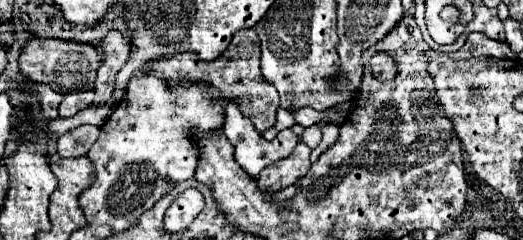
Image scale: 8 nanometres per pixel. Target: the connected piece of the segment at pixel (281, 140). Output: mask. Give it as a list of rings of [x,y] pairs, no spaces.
[[[228,100],[228,104],[226,104],[226,124],[224,124],[222,132],[226,134],[226,138],[228,138],[230,144],[234,146],[234,160],[236,160],[252,178],[256,178],[262,168],[266,168],[266,166],[270,166],[270,164],[282,160],[282,158],[290,156],[292,150],[296,148],[296,144],[304,142],[306,146],[316,148],[316,146],[320,144],[320,140],[322,140],[322,132],[320,132],[322,126],[324,126],[324,124],[314,124],[314,126],[306,128],[300,136],[294,134],[292,130],[282,130],[282,132],[278,132],[278,138],[276,138],[276,140],[266,142],[266,140],[256,132],[256,128],[254,128],[252,122],[248,120],[248,116],[244,116],[244,114],[240,112],[240,108],[238,108],[232,100]]]

